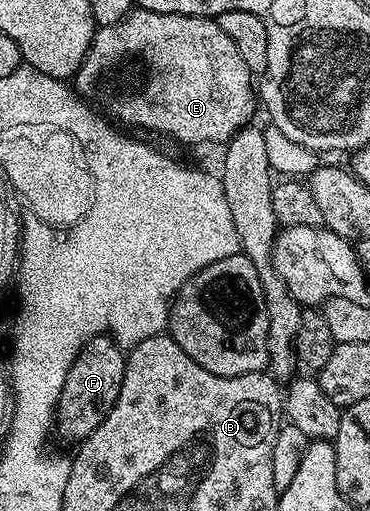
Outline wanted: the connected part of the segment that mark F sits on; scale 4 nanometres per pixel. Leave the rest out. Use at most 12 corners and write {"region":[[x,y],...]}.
{"region":[[114,337],[69,367],[53,425],[84,441],[117,403],[126,366]]}

